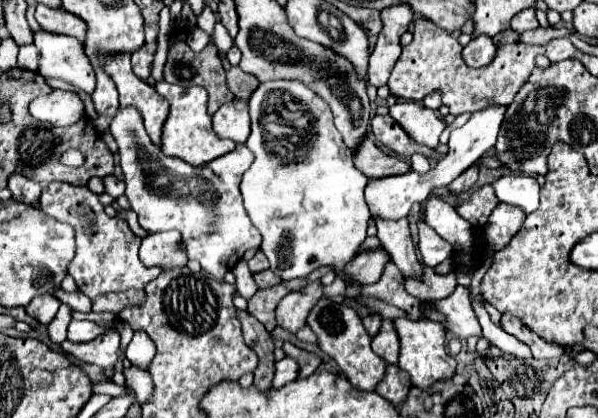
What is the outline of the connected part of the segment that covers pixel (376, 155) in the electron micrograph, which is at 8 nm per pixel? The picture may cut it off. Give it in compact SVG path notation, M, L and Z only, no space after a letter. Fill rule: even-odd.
M369 138L361 142L361 146L357 148L357 154L353 154L353 160L355 160L355 166L371 180L397 176L397 174L405 174L411 170L411 164L395 158L393 154L385 154Z

